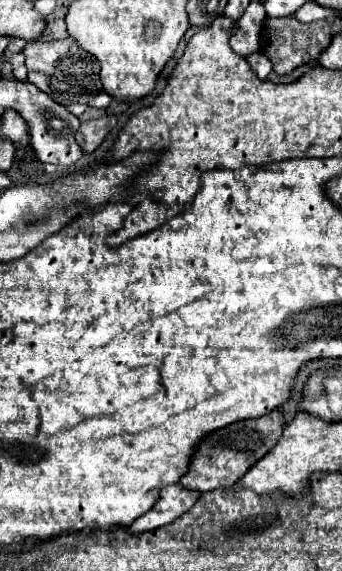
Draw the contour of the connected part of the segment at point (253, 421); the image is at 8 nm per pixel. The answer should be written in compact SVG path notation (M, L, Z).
M272 410L260 418L250 418L250 420L240 420L234 424L228 424L220 430L214 430L212 434L204 436L200 444L196 446L188 472L180 478L180 486L198 490L198 492L208 492L208 490L218 490L218 488L228 488L240 476L248 472L252 464L256 464L280 438L282 434L282 416L280 412Z

